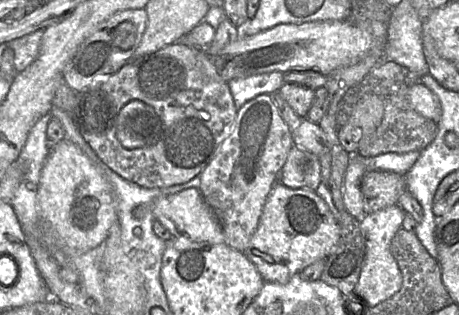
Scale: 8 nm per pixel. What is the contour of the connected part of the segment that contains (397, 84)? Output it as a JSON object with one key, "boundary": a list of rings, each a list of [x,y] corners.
{"boundary":[[[382,60],[374,66],[364,78],[342,97],[336,113],[337,127],[346,125],[352,116],[354,105],[363,97],[379,98],[384,105],[384,115],[374,133],[363,137],[358,144],[358,152],[365,157],[374,157],[383,153],[403,154],[422,151],[437,135],[437,124],[419,114],[409,101],[409,88],[417,81],[416,76],[404,66]]]}

